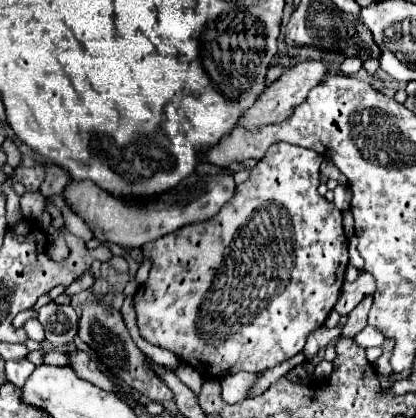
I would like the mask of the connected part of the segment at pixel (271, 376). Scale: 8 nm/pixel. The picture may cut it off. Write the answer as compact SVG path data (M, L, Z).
M303 352L298 353L292 359L288 359L288 361L284 361L284 363L280 363L280 365L276 365L276 367L272 367L272 369L266 369L264 373L262 373L262 377L258 379L258 383L256 383L256 387L252 389L252 393L250 393L250 397L256 397L256 395L260 395L266 387L270 387L272 383L276 383L286 371L290 371L292 367L296 367L296 365L300 365L306 360Z

